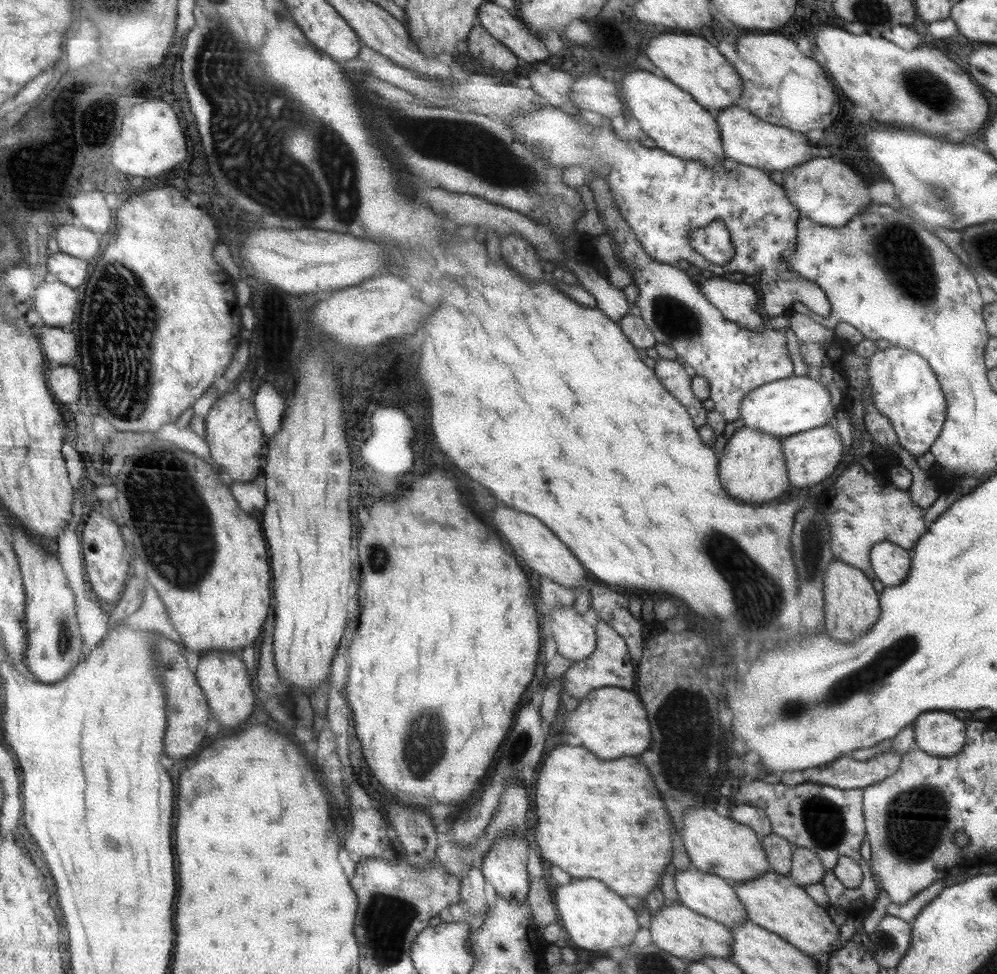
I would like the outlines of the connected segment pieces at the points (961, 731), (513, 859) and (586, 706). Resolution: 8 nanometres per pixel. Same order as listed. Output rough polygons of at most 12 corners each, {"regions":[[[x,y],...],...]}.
{"regions":[[[923,712],[913,722],[917,750],[951,758],[967,742],[965,720]],[[507,834],[485,856],[485,878],[497,896],[527,902],[531,848]],[[599,688],[565,718],[599,758],[653,742],[641,694]]]}

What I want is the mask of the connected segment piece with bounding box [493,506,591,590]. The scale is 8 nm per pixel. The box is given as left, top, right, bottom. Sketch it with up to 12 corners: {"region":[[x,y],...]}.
{"region":[[495,510],[495,526],[531,570],[581,590],[587,566],[539,518]]}

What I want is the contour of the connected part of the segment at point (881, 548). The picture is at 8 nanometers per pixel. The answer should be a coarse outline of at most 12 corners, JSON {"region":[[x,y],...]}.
{"region":[[893,542],[873,544],[869,558],[883,586],[901,586],[913,552]]}

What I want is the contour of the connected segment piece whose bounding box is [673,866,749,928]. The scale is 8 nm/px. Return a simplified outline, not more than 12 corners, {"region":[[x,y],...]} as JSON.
{"region":[[675,872],[683,906],[727,928],[749,920],[723,878]]}

